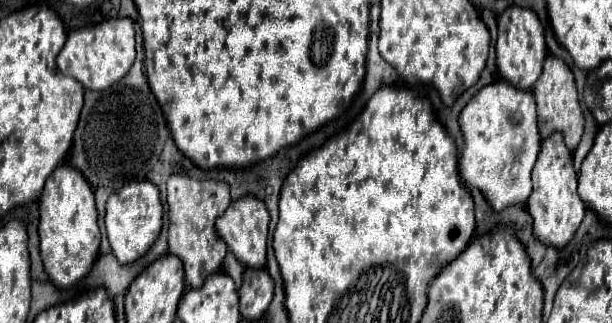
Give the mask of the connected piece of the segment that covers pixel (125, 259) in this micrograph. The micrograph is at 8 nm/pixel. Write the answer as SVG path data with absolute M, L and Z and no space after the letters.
M151 181L125 185L117 193L113 193L107 201L107 215L105 215L107 237L117 261L123 265L137 261L141 255L149 251L149 247L159 237L161 225L163 225L163 205L159 201L159 189Z

